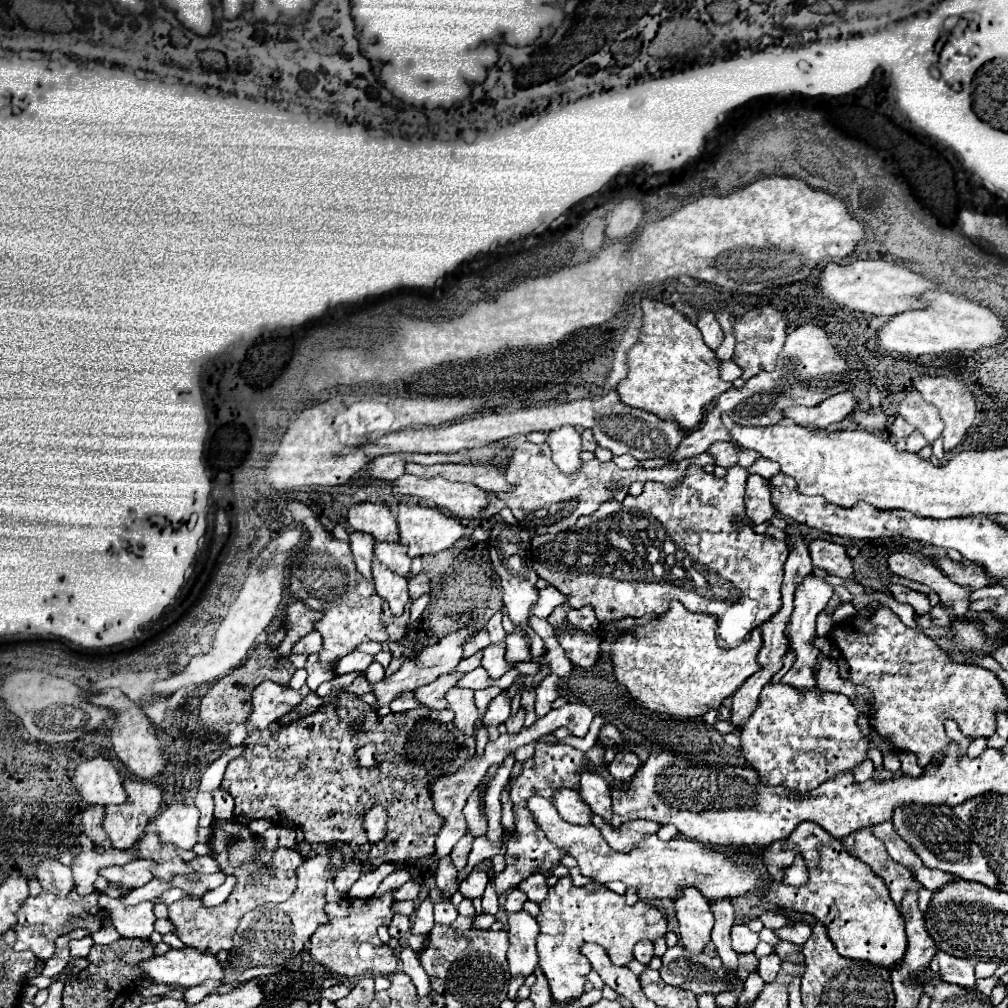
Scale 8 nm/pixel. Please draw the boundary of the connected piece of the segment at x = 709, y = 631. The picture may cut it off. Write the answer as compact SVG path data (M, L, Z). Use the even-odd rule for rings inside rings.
M672 600L666 614L650 624L634 628L634 634L622 634L612 648L614 674L626 684L628 694L652 712L694 718L706 710L720 708L760 664L756 660L762 644L762 632L756 628L748 642L736 648L720 648L716 640L716 618L708 614L688 612L680 602Z

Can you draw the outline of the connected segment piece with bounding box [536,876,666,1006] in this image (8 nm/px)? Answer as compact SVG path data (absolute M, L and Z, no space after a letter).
M570 876L560 878L550 888L546 900L540 902L540 914L536 920L540 924L540 970L548 978L552 998L558 1006L566 1006L570 1000L578 1000L584 994L590 964L588 958L580 952L580 944L600 944L608 952L613 964L626 966L634 960L632 952L640 940L648 938L654 942L666 934L666 918L654 904L640 900L634 906L628 906L624 896L608 890L606 886L590 882L578 888L572 884Z

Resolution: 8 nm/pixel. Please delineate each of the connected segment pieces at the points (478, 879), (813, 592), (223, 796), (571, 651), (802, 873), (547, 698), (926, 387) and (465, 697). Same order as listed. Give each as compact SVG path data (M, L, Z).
M474 868L474 870L468 874L468 878L460 882L460 894L462 894L464 898L470 898L470 900L480 898L480 896L484 894L486 884L488 884L488 874L486 874L484 870L480 870L480 868Z
M806 576L804 582L796 588L794 596L794 612L790 618L790 650L794 652L792 668L782 676L782 682L796 688L796 690L812 690L816 686L816 664L820 658L820 650L814 646L816 638L816 616L824 610L832 596L832 586L826 584L822 578Z
M218 788L214 792L214 818L216 820L230 820L234 818L234 800L230 798L230 794L224 788Z
M562 604L548 616L548 622L574 666L590 670L598 664L602 638L596 628L592 630L592 626L600 626L592 608L576 610L570 604Z
M796 856L792 866L782 868L782 874L784 874L782 882L786 886L804 886L808 882L808 870L806 870L806 864L804 864L802 856Z
M548 674L536 688L536 716L544 716L550 708L552 708L552 702L562 696L562 686L560 686L560 678L556 674Z
M924 376L916 380L920 384L914 384L916 390L928 400L928 404L934 404L940 412L940 418L944 422L944 450L950 452L961 443L971 427L976 415L975 396L956 378L940 376L930 378Z
M450 688L446 694L448 700L448 708L456 714L454 716L454 724L460 732L472 736L474 734L474 722L480 716L480 710L474 704L474 692L466 690L466 688Z

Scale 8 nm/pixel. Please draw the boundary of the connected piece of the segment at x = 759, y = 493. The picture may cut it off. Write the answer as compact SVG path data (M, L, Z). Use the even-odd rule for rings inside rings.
M758 474L748 476L744 502L746 502L746 519L736 520L738 526L749 522L754 522L754 525L762 524L778 514L776 508L772 508L772 498L768 494L768 480Z

